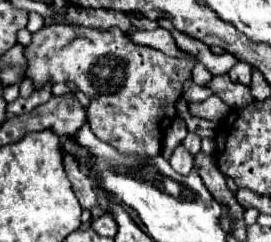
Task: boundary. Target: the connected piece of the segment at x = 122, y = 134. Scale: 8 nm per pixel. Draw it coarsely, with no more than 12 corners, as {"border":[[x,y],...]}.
{"border":[[54,24],[24,48],[32,88],[74,82],[92,132],[160,156],[194,56]]}

